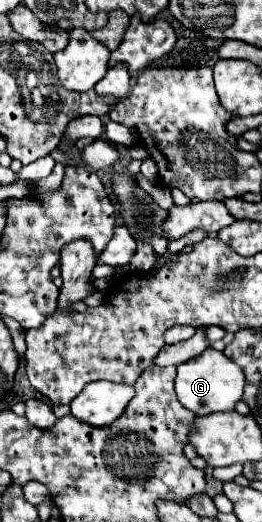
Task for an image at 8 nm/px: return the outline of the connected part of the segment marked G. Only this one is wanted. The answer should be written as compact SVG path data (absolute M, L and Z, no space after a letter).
M206 348L200 356L194 356L192 360L178 366L176 374L176 394L178 400L192 410L196 416L204 416L210 412L226 412L234 410L234 404L242 398L244 388L244 374L238 364L228 360L222 352L214 348Z

